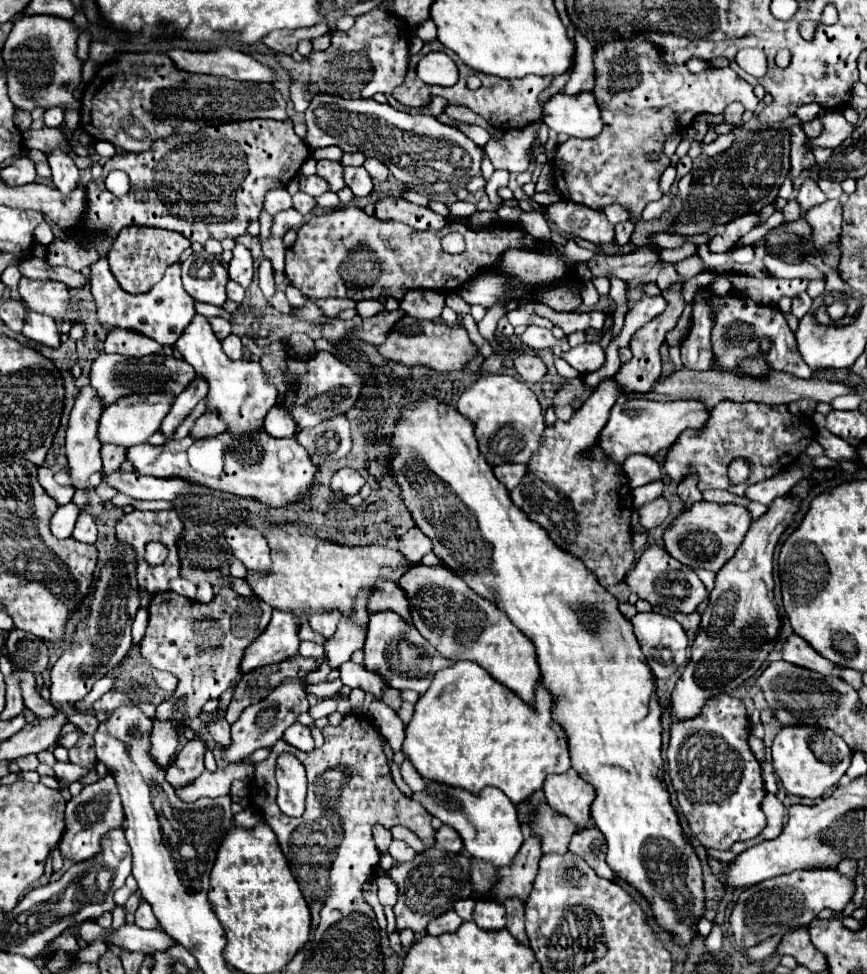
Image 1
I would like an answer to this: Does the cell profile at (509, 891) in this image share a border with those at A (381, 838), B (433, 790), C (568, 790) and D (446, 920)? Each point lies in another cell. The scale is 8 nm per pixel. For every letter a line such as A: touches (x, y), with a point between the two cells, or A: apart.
A: apart
B: touches (516, 855)
C: apart
D: apart

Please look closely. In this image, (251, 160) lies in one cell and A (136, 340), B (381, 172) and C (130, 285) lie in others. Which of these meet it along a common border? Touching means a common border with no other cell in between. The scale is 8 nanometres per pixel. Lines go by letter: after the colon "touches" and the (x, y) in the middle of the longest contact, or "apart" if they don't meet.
A: apart
B: apart
C: touches (151, 227)

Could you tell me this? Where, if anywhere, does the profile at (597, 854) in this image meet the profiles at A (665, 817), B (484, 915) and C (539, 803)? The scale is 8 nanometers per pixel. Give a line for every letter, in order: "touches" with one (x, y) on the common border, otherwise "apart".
A: touches (606, 850)
B: apart
C: touches (570, 839)

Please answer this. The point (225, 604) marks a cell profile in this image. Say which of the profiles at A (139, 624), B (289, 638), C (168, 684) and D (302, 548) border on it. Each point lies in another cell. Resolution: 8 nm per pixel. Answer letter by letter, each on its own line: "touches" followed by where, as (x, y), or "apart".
A: touches (145, 627)
B: touches (253, 641)
C: touches (171, 673)
D: touches (264, 601)

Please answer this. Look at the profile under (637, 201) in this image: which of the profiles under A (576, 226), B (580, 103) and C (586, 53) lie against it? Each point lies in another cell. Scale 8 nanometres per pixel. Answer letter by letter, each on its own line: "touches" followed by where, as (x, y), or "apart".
A: touches (582, 205)
B: touches (600, 118)
C: touches (594, 68)

